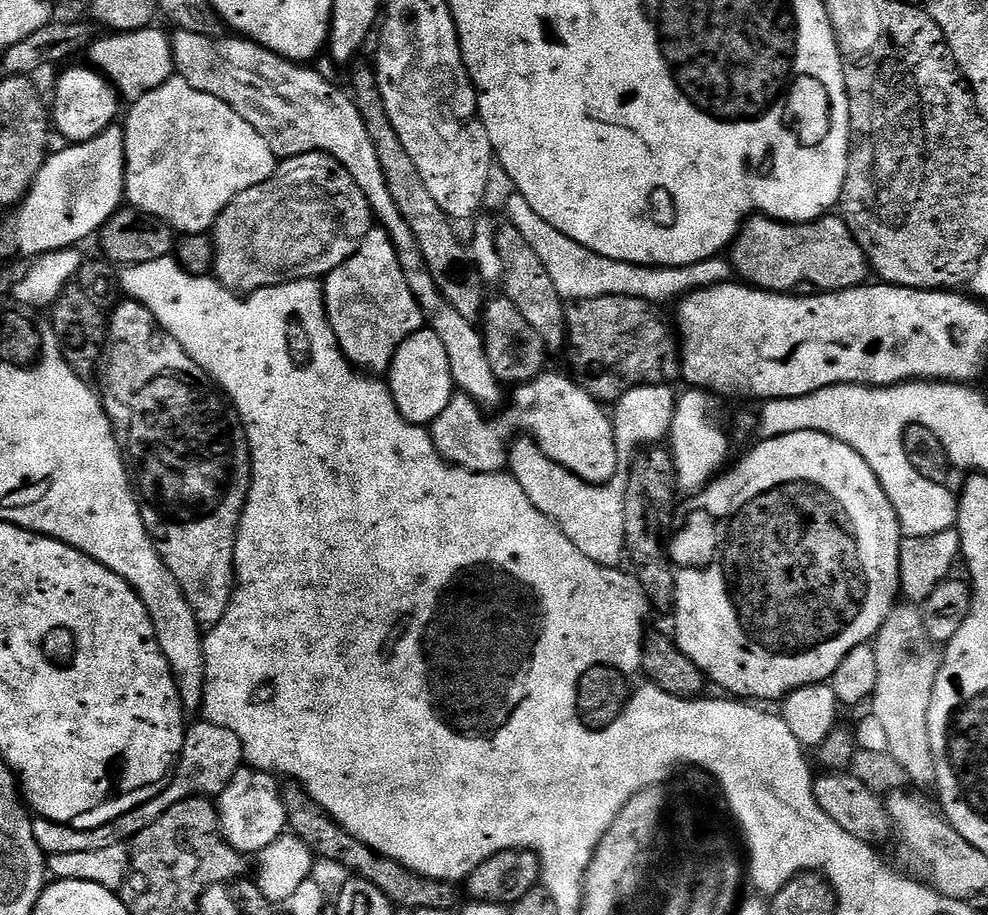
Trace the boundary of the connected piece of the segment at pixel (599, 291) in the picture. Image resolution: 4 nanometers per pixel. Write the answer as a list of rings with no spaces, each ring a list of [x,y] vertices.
[[[512,194],[508,200],[507,223],[516,227],[518,234],[526,238],[526,243],[534,254],[538,254],[542,266],[546,266],[546,274],[550,274],[550,282],[554,282],[554,290],[568,302],[573,300],[589,300],[603,296],[629,296],[642,298],[657,306],[665,306],[673,300],[679,302],[692,292],[703,288],[713,288],[719,284],[729,283],[733,279],[731,263],[723,255],[711,256],[702,262],[694,262],[686,266],[673,268],[657,268],[650,264],[631,264],[618,262],[614,258],[602,258],[602,254],[594,254],[594,250],[586,250],[586,246],[578,246],[574,238],[566,238],[550,222],[538,218],[534,210],[518,194]]]

